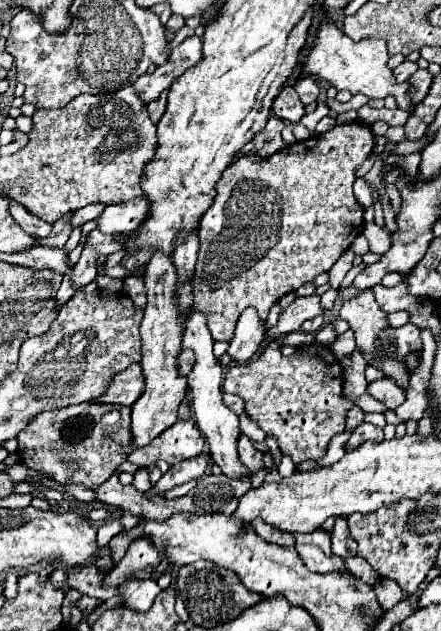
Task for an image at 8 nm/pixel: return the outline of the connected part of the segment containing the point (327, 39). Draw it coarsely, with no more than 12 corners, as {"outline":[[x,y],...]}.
{"outline":[[332,22],[318,30],[304,72],[338,90],[396,98],[412,112],[410,84],[388,68],[378,38],[352,42]]}

